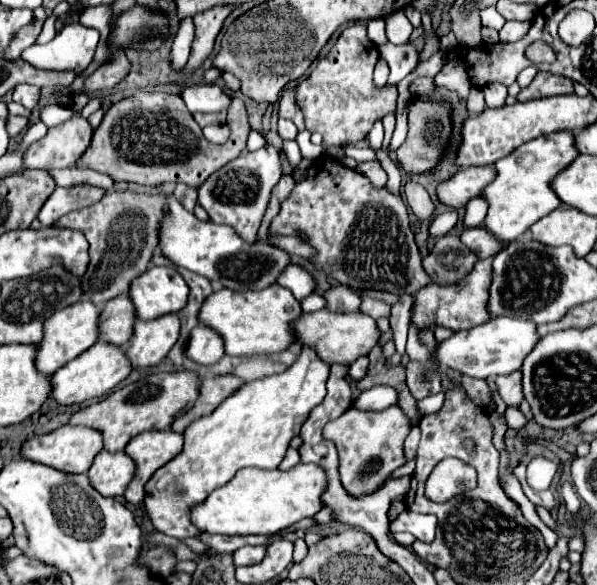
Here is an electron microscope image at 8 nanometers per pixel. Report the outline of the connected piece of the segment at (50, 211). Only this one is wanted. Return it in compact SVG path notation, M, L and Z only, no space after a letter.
M57 187L49 199L45 201L45 205L41 207L39 213L39 221L43 223L43 227L49 227L51 223L55 223L59 217L67 215L69 211L75 209L83 209L89 207L93 203L97 203L101 197L105 195L103 189L99 187L75 187L75 189L65 189L65 187Z

